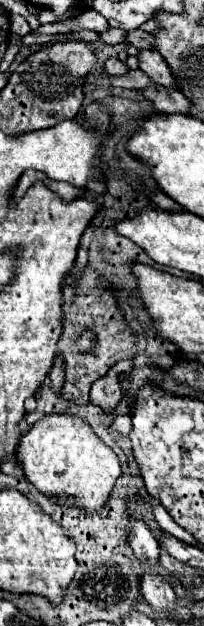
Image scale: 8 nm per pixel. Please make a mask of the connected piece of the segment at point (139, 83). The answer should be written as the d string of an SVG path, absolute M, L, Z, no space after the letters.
M128 71L126 75L120 75L120 77L114 77L110 81L114 87L126 87L126 89L150 89L150 87L156 87L156 83L152 83L150 77L144 75L144 71Z

